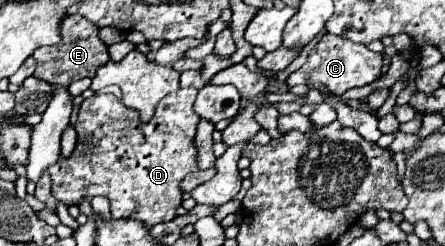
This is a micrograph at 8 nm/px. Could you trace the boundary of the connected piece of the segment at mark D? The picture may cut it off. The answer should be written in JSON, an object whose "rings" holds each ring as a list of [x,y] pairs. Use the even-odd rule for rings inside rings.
{"rings":[[[179,88],[167,94],[155,108],[155,114],[149,122],[141,122],[139,114],[121,104],[113,94],[91,96],[83,100],[79,108],[79,118],[75,124],[77,130],[77,146],[71,158],[61,158],[57,164],[49,168],[51,176],[51,194],[65,202],[67,206],[78,205],[87,196],[105,194],[111,200],[111,216],[113,218],[133,218],[143,222],[149,230],[159,222],[169,222],[177,216],[177,208],[183,202],[183,190],[179,188],[185,174],[197,168],[197,148],[195,148],[195,130],[199,124],[199,116],[193,112],[197,90],[195,88]]]}

